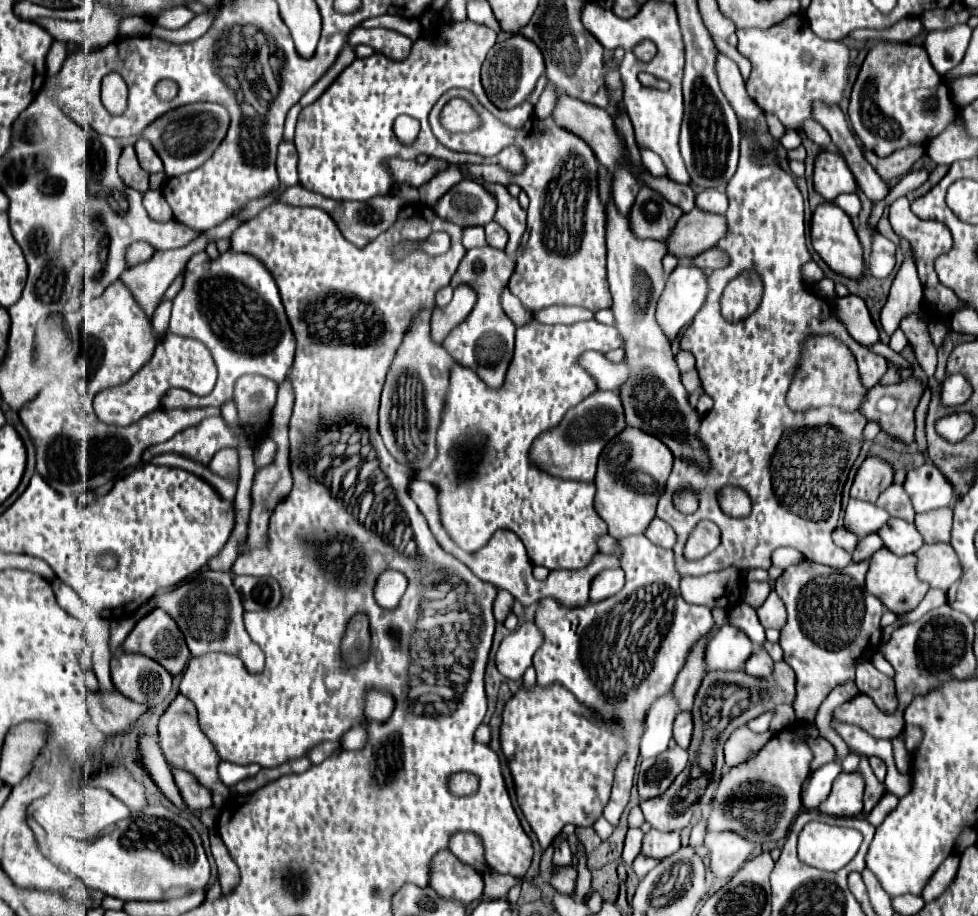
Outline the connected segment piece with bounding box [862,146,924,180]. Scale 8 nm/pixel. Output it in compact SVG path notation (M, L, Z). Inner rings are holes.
M862 146L862 154L882 180L892 180L896 176L904 176L906 172L910 172L914 162L924 154L924 148L908 146L904 150L896 150L894 154L886 156L886 158L880 158L880 156L876 156L874 152L870 152L868 148Z

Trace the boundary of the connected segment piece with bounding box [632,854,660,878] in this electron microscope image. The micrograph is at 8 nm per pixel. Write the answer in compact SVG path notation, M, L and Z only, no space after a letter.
M638 854L638 858L632 862L632 868L634 868L634 872L636 872L640 878L644 878L646 872L652 870L658 862L660 862L660 860L654 860L654 858L648 858L648 856L644 856L644 854Z

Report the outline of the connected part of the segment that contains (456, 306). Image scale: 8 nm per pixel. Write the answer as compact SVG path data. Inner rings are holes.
M462 284L454 290L454 298L448 306L444 308L434 308L432 312L432 330L430 330L430 338L436 342L436 344L442 344L444 338L448 336L448 332L458 326L468 314L470 310L474 308L476 304L476 292Z

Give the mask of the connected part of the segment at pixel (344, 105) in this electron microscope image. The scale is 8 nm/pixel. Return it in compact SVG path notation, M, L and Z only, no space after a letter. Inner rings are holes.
M462 20L462 22L448 22L446 28L438 28L438 34L432 38L418 38L408 54L408 58L404 60L388 60L384 54L372 54L370 58L364 60L354 60L334 82L332 86L310 106L302 108L300 116L298 116L298 124L296 124L296 150L298 150L298 168L316 168L312 170L312 178L304 180L304 186L308 190L320 192L328 198L336 198L336 200L366 200L372 196L382 196L388 194L390 188L394 186L394 180L390 178L390 174L386 172L386 168L382 166L384 160L388 158L416 158L420 154L433 156L443 159L451 164L459 163L475 163L475 164L500 164L512 172L522 172L524 168L524 156L522 152L498 152L492 158L484 158L476 154L457 152L444 148L436 136L430 130L428 124L428 114L432 110L432 106L436 104L436 100L450 88L466 88L470 92L474 92L476 98L482 98L484 108L490 108L490 112L506 126L510 128L522 128L526 120L530 120L532 116L532 104L524 102L516 108L512 108L510 112L500 112L484 94L484 88L480 84L480 66L488 54L488 50L494 46L496 42L496 32L484 24L476 24L472 20ZM400 114L408 114L412 118L416 118L420 122L420 138L416 138L412 144L402 144L396 134L392 132L392 124Z

